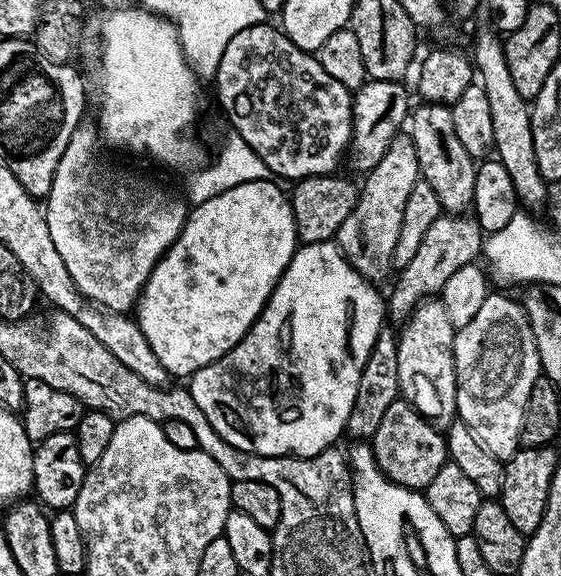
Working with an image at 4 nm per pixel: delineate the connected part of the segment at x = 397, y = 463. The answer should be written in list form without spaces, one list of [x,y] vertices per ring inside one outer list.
[[[402,398],[395,400],[393,406],[389,406],[389,410],[385,410],[385,415],[381,418],[381,426],[377,426],[377,434],[371,436],[369,443],[375,455],[375,465],[393,483],[400,484],[403,488],[425,490],[429,486],[429,482],[433,482],[437,470],[441,470],[441,466],[448,463],[449,460],[444,433],[440,429],[434,428],[409,401]]]

